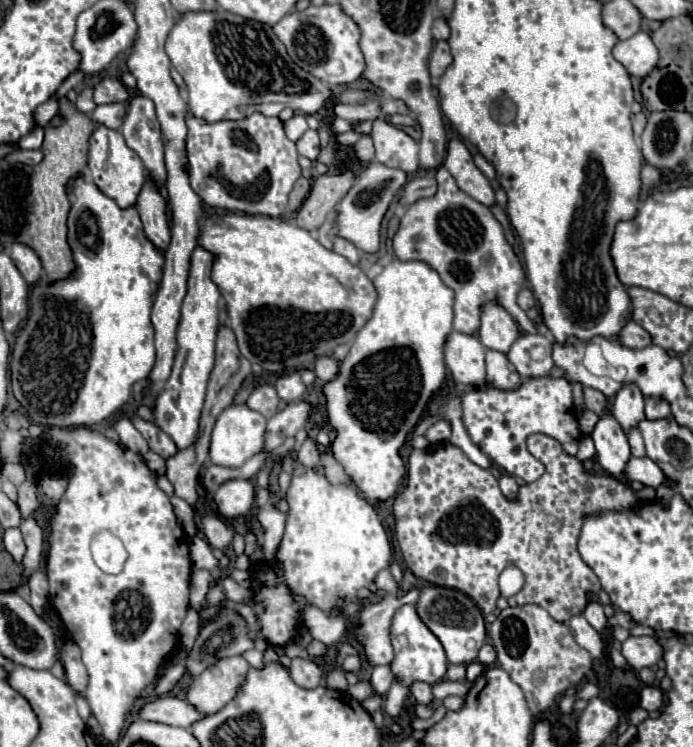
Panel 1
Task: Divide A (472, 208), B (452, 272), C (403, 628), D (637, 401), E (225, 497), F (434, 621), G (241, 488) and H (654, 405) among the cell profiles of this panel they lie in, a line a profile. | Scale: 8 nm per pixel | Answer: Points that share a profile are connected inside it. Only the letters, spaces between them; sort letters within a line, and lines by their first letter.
A B
C
D
E G
F
H

